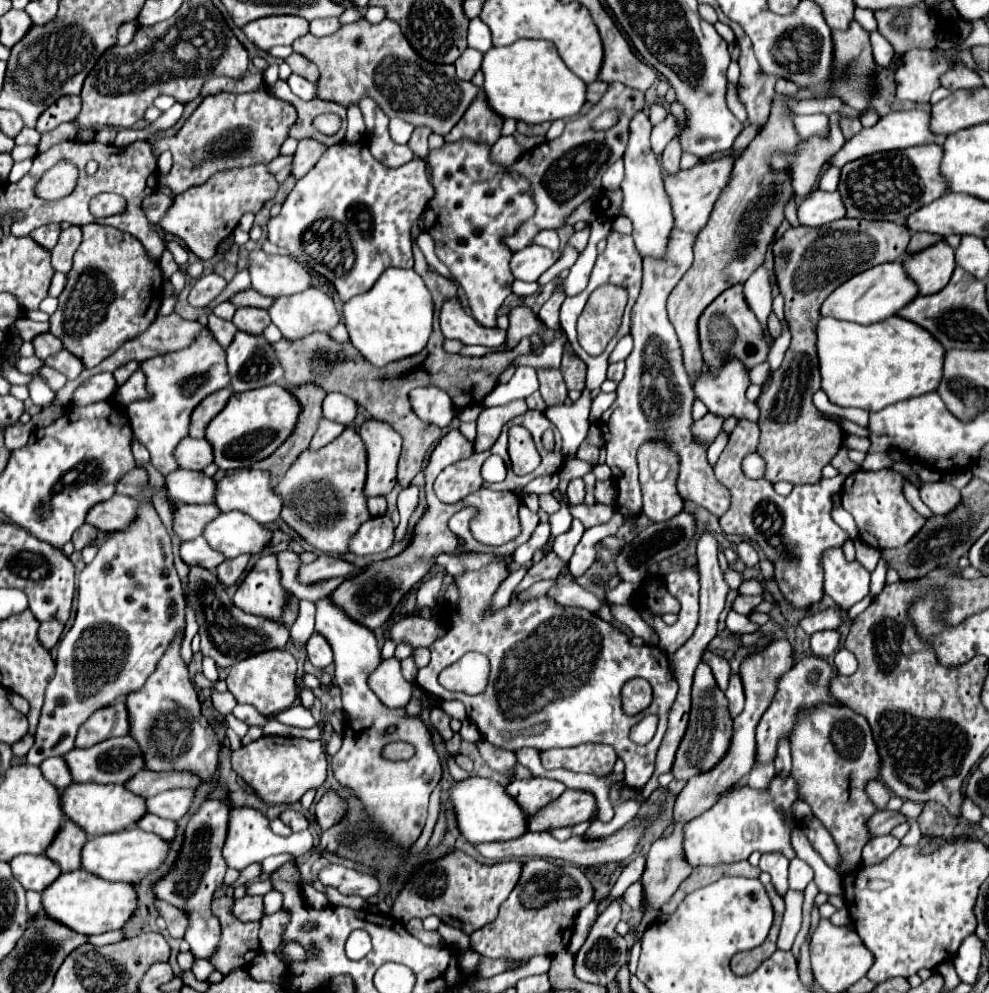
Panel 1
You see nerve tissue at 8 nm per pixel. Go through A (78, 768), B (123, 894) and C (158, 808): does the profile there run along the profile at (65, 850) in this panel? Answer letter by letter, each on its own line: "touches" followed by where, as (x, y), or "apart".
A: apart
B: touches (71, 870)
C: apart

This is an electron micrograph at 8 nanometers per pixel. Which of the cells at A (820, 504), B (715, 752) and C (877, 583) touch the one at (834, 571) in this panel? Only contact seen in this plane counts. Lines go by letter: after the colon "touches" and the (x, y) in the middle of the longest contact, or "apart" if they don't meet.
A: touches (822, 566)
B: apart
C: touches (869, 583)

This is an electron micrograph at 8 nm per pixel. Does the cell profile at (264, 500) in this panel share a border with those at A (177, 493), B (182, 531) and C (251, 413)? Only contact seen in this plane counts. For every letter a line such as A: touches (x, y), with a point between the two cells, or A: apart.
A: touches (215, 491)
B: touches (217, 507)
C: touches (240, 468)

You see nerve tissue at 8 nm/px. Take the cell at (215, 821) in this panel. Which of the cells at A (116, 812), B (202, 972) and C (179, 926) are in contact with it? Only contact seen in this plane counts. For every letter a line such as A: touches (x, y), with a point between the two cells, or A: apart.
A: apart
B: touches (201, 959)
C: touches (179, 910)

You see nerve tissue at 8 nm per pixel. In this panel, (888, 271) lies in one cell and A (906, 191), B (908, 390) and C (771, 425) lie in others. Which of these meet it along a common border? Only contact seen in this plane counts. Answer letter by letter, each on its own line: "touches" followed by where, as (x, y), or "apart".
A: apart
B: touches (858, 322)
C: touches (852, 276)

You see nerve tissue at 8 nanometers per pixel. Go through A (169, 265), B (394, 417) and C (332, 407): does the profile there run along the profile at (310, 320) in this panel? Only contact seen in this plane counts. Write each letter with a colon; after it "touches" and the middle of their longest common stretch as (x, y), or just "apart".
A: apart
B: touches (305, 335)
C: apart

